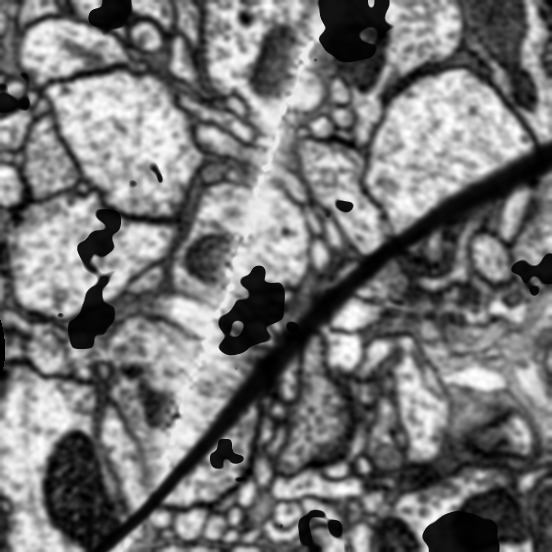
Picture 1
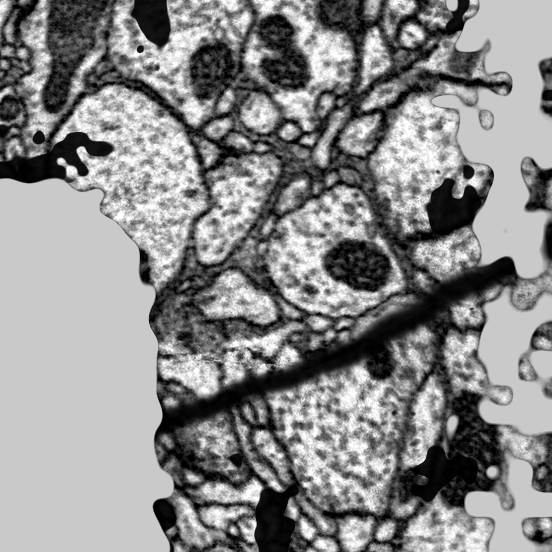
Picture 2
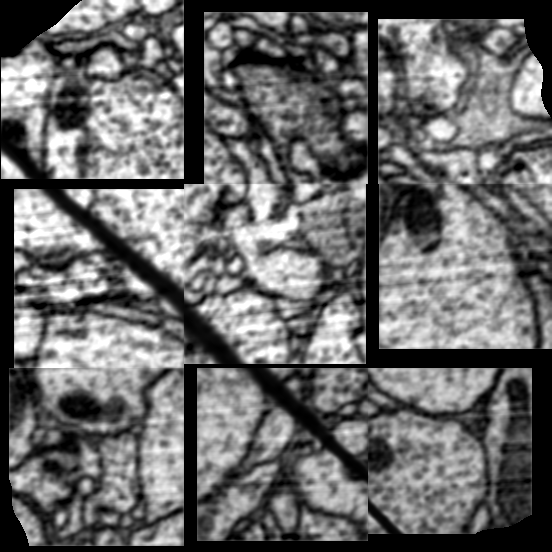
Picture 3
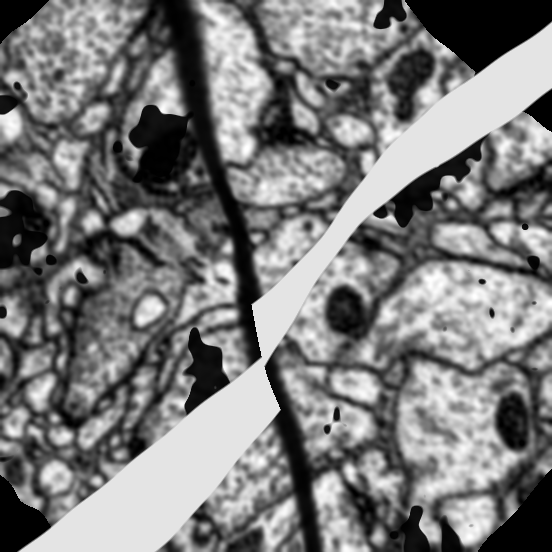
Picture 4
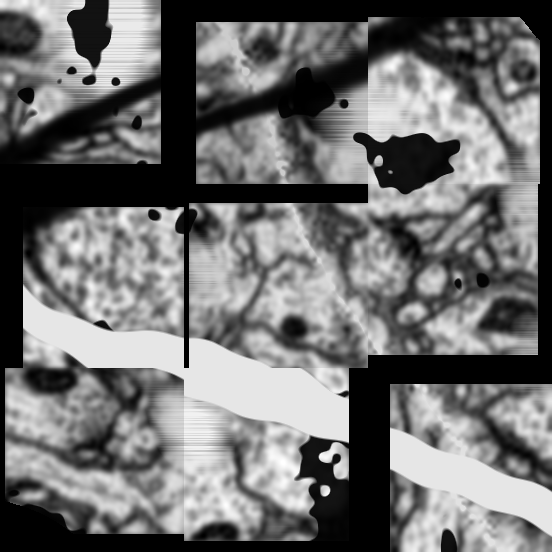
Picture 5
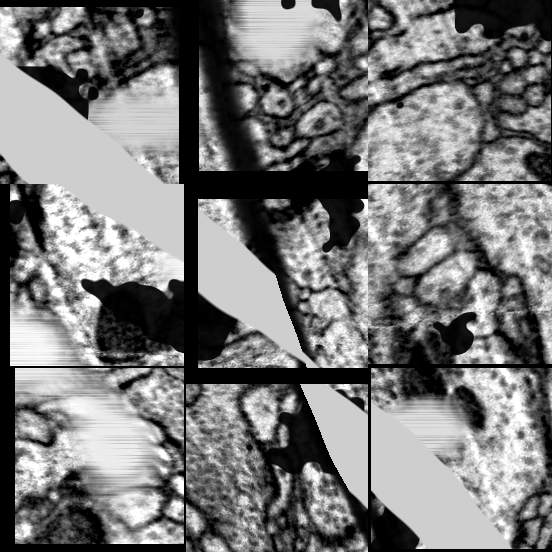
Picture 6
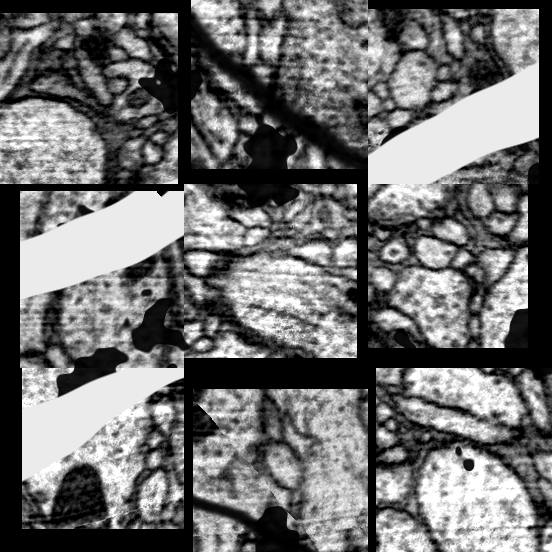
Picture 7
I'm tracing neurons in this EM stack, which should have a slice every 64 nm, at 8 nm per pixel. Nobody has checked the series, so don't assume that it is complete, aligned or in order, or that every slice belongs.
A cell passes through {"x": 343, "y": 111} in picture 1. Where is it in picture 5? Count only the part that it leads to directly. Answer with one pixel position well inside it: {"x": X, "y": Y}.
{"x": 475, "y": 234}

